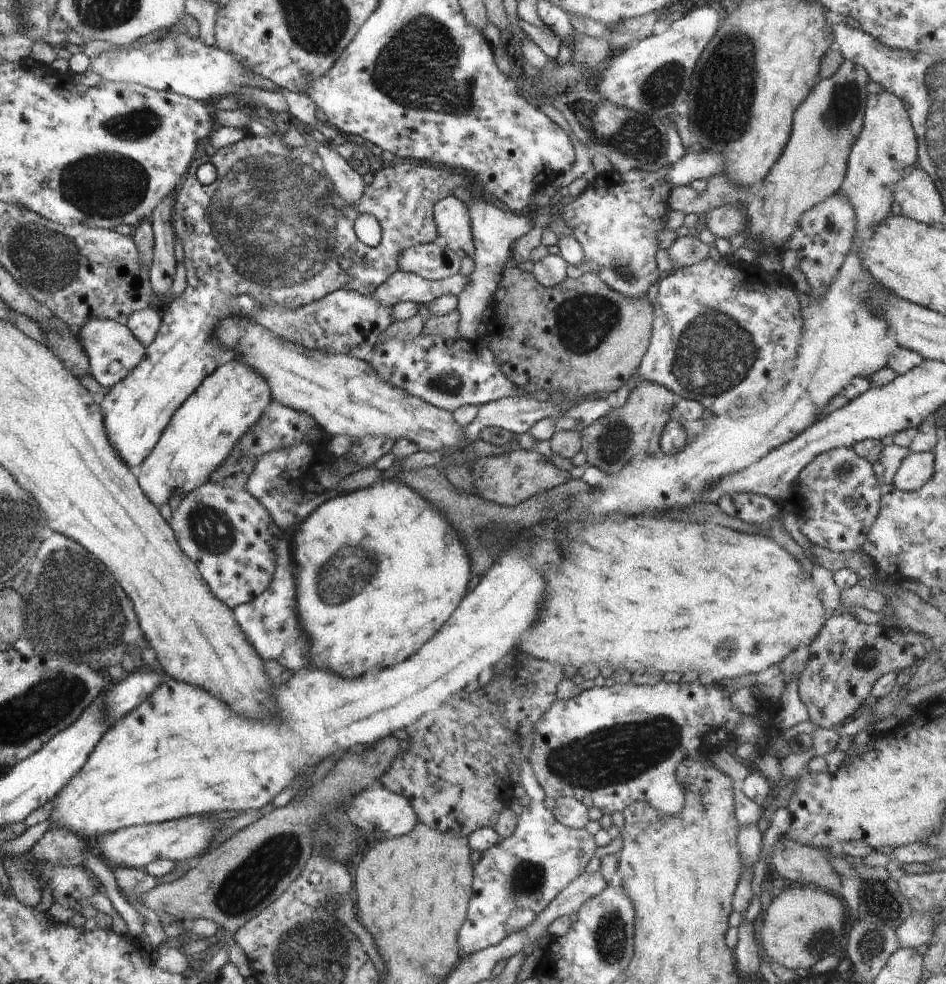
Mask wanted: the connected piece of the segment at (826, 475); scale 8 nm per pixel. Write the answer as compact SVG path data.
M839 447L838 449L830 450L829 452L820 454L817 458L814 458L814 461L810 462L809 466L806 466L802 470L801 474L798 474L798 477L795 479L795 482L792 484L791 495L789 499L789 505L797 519L797 524L800 530L800 533L814 546L818 546L830 551L837 552L857 552L863 546L866 536L874 523L874 520L877 518L879 509L880 509L880 500L881 500L881 481L875 476L872 464L868 463L865 459L859 458L852 448Z

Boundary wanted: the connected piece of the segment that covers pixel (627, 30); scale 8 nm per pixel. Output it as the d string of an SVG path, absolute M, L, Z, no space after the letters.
M649 13L636 19L620 22L612 27L611 42L612 52L616 53L629 47L630 44L646 39L653 35L655 22L658 21L658 13Z

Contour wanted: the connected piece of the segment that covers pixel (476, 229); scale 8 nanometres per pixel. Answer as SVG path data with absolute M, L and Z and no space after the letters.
M473 198L472 203L467 203L469 216L471 217L471 226L474 237L475 252L473 255L474 270L472 274L466 276L468 282L462 290L457 305L461 318L459 321L460 337L472 341L479 338L476 332L478 324L481 323L484 312L489 306L489 299L497 290L502 272L506 266L507 258L511 255L512 242L522 238L530 232L535 226L536 216L532 211L523 214L512 214L506 210L496 208L492 203Z

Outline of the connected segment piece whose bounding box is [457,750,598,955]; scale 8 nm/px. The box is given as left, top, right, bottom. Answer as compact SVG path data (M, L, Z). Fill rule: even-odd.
M518 752L518 776L520 785L524 787L530 804L517 817L517 824L510 837L504 838L499 844L493 845L485 852L482 858L473 864L473 886L471 900L467 909L467 918L458 932L458 947L461 955L485 950L498 945L504 938L524 931L538 916L556 899L556 896L572 882L575 877L581 876L592 857L595 856L598 846L591 833L584 829L570 829L559 824L548 811L543 802L545 795L535 780L531 765L523 754Z

